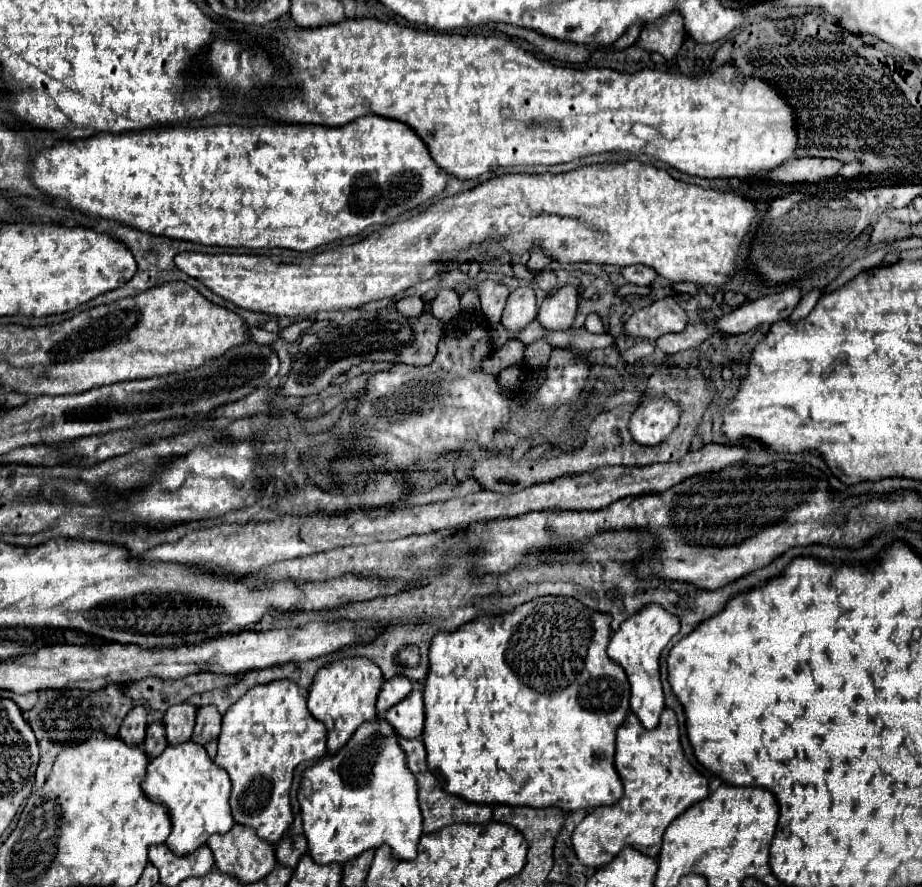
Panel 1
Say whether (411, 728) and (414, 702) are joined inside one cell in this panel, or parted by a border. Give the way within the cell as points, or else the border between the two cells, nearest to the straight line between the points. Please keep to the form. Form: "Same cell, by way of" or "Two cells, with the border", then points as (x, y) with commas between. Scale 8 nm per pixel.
Same cell, by way of (406, 723)

